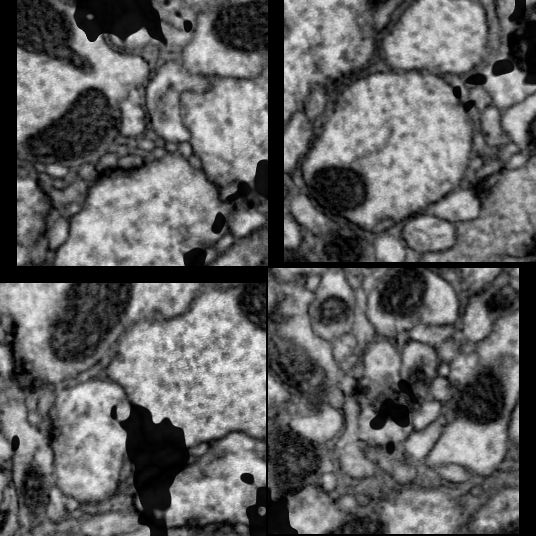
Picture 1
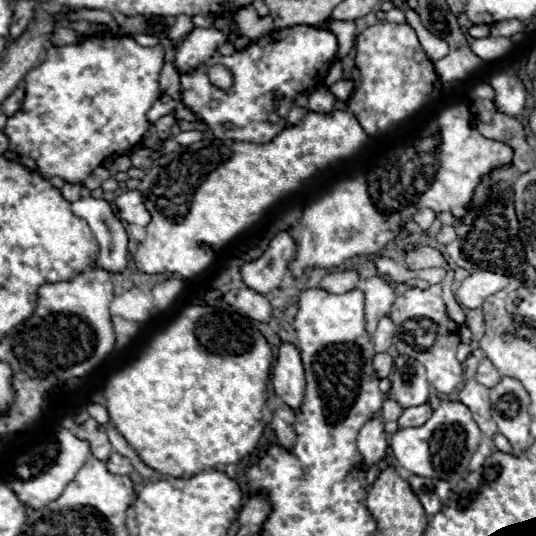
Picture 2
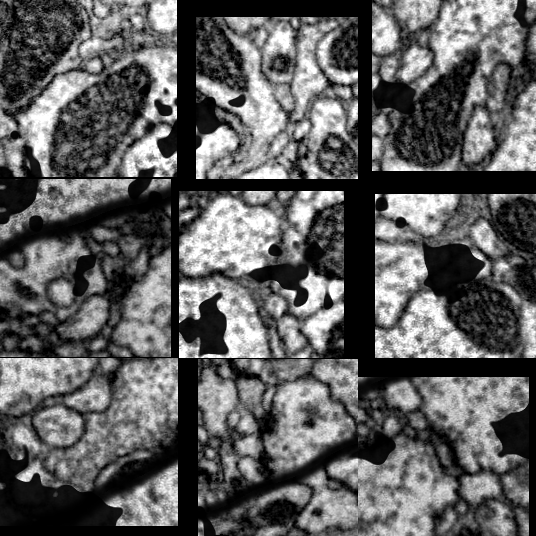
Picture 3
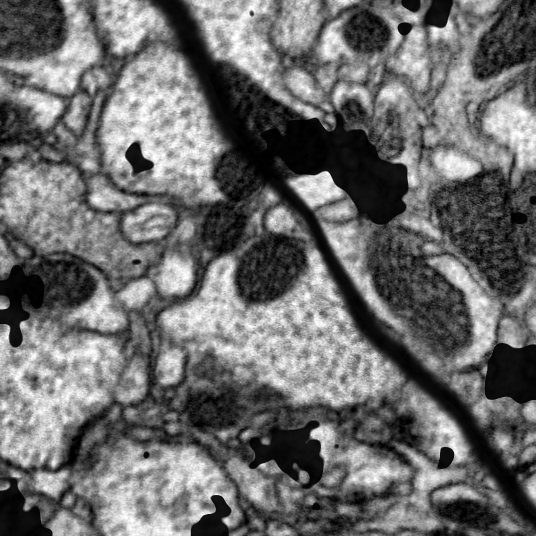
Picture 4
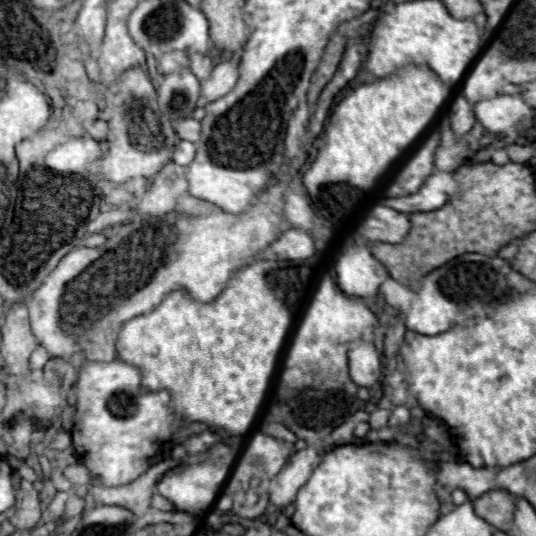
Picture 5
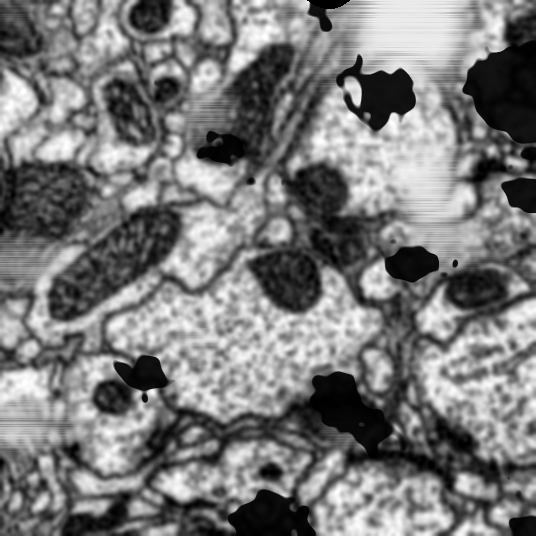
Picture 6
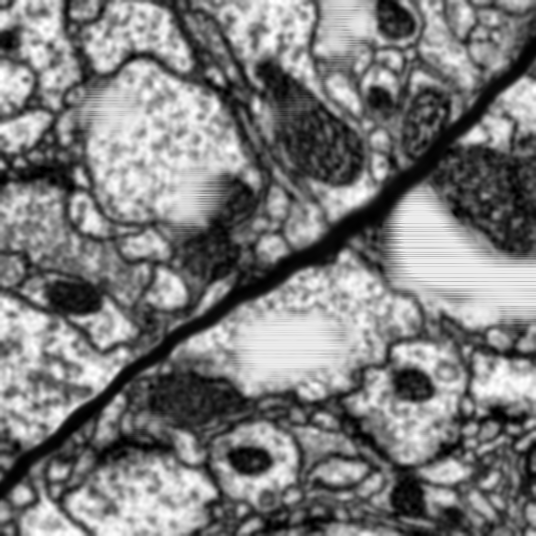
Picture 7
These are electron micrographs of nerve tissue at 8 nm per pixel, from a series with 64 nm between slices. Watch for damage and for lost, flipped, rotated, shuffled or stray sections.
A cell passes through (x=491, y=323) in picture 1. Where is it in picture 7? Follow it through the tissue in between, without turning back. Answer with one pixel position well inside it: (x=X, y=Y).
(x=343, y=91)

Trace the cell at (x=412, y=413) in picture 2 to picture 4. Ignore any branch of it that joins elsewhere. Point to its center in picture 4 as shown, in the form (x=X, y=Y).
(x=355, y=73)

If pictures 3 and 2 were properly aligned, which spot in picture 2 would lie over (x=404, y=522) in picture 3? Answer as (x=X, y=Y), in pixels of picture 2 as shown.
(x=55, y=95)

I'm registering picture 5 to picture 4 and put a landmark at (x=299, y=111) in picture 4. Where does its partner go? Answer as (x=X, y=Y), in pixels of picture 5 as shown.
(x=229, y=103)

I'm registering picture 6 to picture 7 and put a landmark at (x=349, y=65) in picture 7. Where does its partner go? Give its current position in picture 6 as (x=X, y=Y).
(x=195, y=54)

